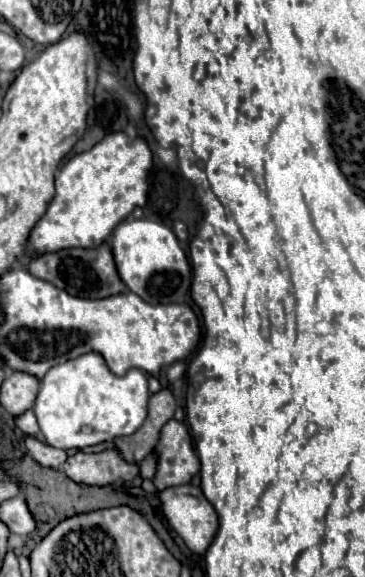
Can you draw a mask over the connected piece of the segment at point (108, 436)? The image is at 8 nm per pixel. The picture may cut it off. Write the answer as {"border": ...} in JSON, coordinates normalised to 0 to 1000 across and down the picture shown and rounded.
{"border":[[[238,610],[227,617],[211,617],[205,624],[184,624],[173,631],[145,634],[112,659],[112,676],[96,693],[96,721],[118,752],[118,763],[134,773],[173,776],[173,780],[227,780],[233,773],[260,773],[293,763],[310,763],[321,756],[353,756],[364,752],[403,724],[403,693],[408,693],[408,676],[403,676],[403,648],[381,638],[359,638],[342,652],[315,652],[282,617],[266,610]]]}

